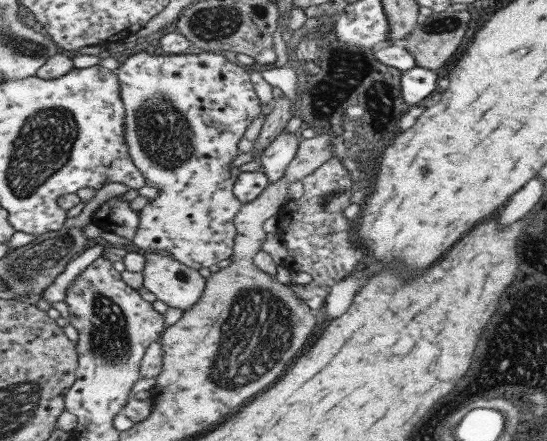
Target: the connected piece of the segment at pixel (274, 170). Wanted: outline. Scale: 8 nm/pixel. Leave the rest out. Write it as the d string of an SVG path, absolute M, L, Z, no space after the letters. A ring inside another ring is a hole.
M282 131L260 153L258 160L260 160L262 170L268 179L267 184L272 184L283 176L286 165L294 157L300 140L299 132L289 133L289 131Z

